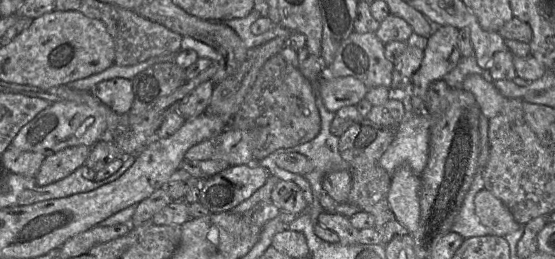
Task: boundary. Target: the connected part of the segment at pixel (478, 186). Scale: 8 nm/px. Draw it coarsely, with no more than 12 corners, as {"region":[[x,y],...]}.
{"region":[[478,170],[452,231],[465,239],[491,235],[475,213],[475,196],[484,188]]}

